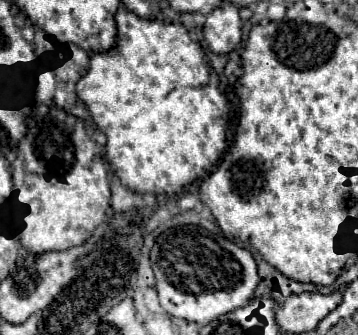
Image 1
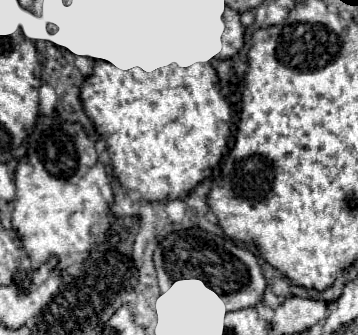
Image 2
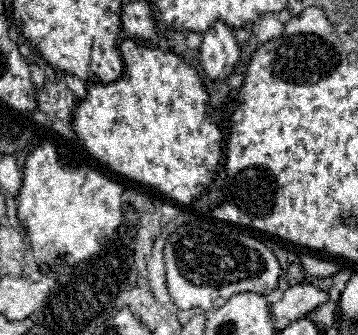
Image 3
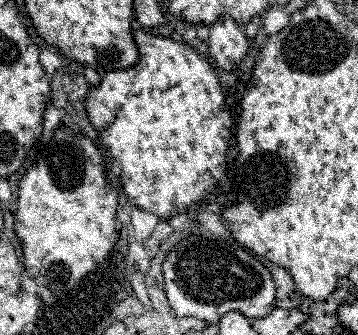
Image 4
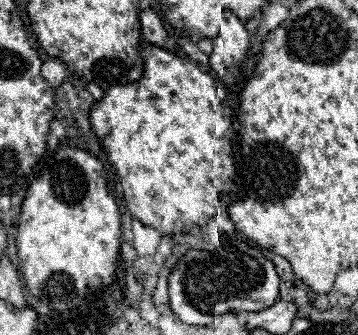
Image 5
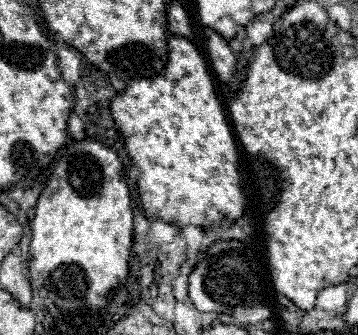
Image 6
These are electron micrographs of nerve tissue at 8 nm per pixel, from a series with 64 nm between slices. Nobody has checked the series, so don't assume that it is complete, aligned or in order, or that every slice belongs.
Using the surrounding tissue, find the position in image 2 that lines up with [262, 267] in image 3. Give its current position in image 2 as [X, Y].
[253, 283]

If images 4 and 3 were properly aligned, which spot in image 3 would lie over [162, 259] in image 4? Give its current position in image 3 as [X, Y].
[168, 248]

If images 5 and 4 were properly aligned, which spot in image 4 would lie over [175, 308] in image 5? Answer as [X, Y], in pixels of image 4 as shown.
[174, 298]

